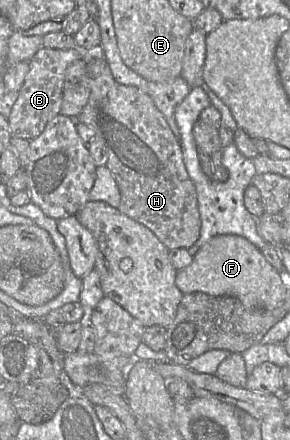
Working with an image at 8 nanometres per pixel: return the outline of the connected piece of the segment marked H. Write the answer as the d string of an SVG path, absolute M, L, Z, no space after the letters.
M105 59L86 63L79 83L90 89L90 96L76 117L76 123L85 123L106 143L106 167L113 174L121 195L118 210L149 228L169 250L193 246L200 237L201 228L196 189L185 168L181 143L152 98L135 86L119 84Z

